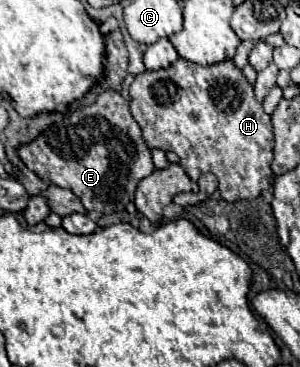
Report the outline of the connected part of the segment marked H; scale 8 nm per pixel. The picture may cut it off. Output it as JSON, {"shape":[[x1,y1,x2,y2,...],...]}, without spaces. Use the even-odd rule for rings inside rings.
{"shape":[[178,60,170,68,138,74,130,86,130,112,140,124,144,140,150,148,164,152,172,150,180,156,184,172,196,182,200,174,212,172,218,178,218,190,226,202,254,200,272,184,272,122,262,110,262,104,254,98,254,88,242,76,242,70,232,60,216,66,198,66,188,60]]}

